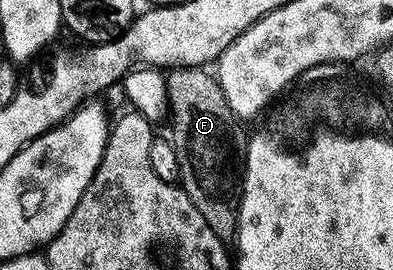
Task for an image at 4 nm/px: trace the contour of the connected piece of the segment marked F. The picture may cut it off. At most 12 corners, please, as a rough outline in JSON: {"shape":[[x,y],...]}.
{"shape":[[214,73],[166,75],[179,182],[223,243],[248,135]]}

